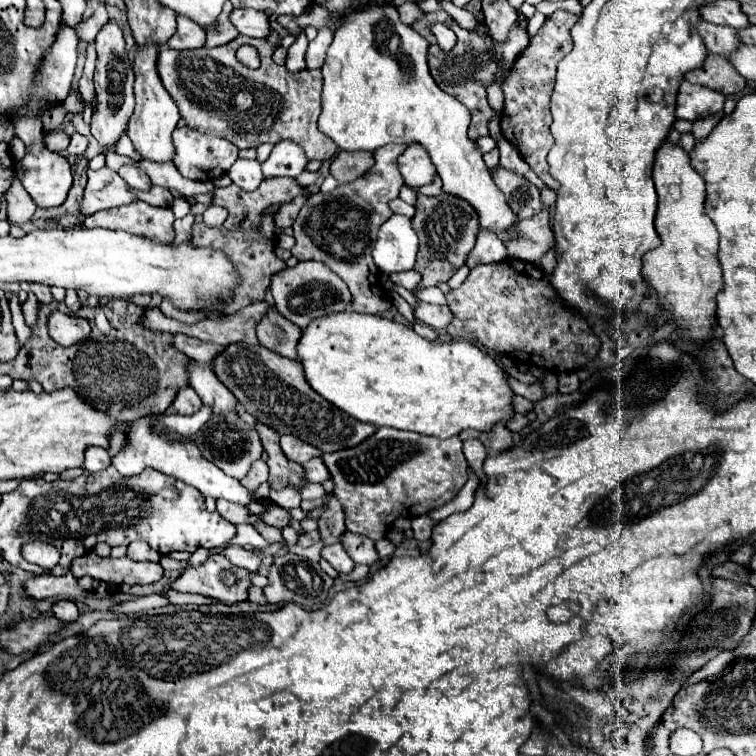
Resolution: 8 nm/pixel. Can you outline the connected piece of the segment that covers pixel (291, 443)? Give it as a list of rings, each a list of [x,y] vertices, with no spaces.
[[[285,434],[280,438],[280,446],[287,458],[299,464],[305,464],[307,460],[321,456],[321,452],[317,448],[313,448],[311,444],[301,442],[301,439],[293,436],[293,434]]]

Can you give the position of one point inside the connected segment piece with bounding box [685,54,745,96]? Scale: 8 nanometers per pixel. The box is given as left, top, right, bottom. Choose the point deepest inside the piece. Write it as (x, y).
(717, 74)

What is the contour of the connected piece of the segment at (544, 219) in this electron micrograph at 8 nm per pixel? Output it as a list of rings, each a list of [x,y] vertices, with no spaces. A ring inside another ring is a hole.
[[[543,208],[539,212],[539,216],[533,216],[529,220],[521,220],[519,222],[519,238],[521,240],[509,240],[507,252],[509,258],[519,258],[525,262],[537,262],[553,244],[555,244],[555,236],[549,224],[549,210]]]

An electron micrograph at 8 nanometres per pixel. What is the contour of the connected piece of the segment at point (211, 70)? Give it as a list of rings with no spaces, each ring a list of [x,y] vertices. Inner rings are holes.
[[[239,36],[217,48],[197,50],[171,50],[163,44],[159,48],[157,70],[189,128],[225,138],[237,148],[257,148],[265,142],[277,144],[281,140],[293,140],[305,148],[307,160],[325,162],[335,156],[337,146],[317,130],[323,76],[319,70],[301,70],[299,74],[287,72],[285,66],[273,61],[272,54],[277,47],[267,38],[249,36]],[[243,44],[259,52],[259,70],[251,70],[237,60],[235,52]]]

